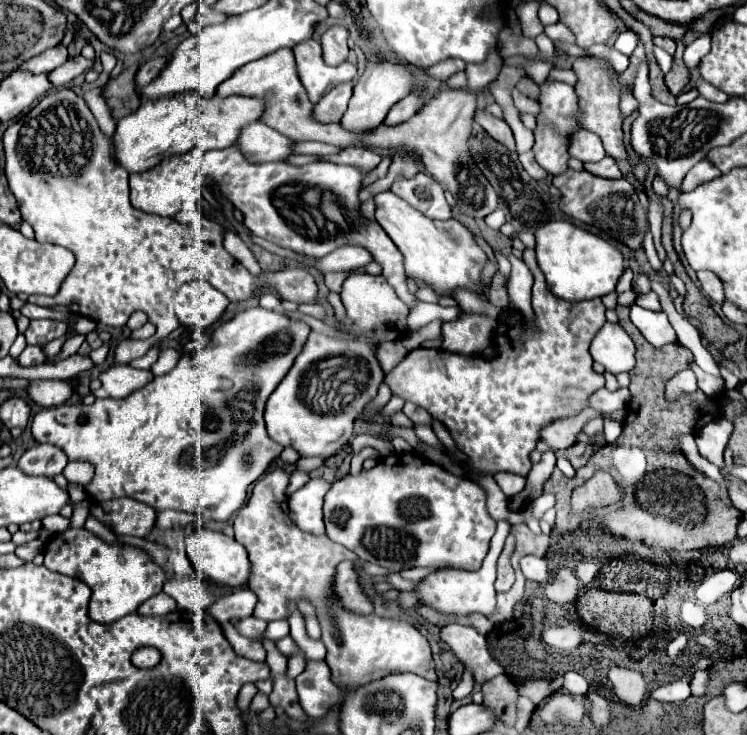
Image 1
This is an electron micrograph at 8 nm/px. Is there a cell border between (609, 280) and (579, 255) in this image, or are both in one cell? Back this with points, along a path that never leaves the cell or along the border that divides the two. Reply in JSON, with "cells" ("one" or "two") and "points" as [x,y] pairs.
{"cells":"one","points":[[591,269]]}

